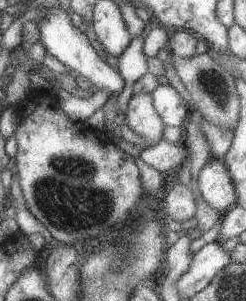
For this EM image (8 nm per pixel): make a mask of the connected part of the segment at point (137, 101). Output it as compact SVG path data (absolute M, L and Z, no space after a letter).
M135 93L130 97L125 111L125 122L149 145L157 145L163 140L165 123L153 105L150 93Z

